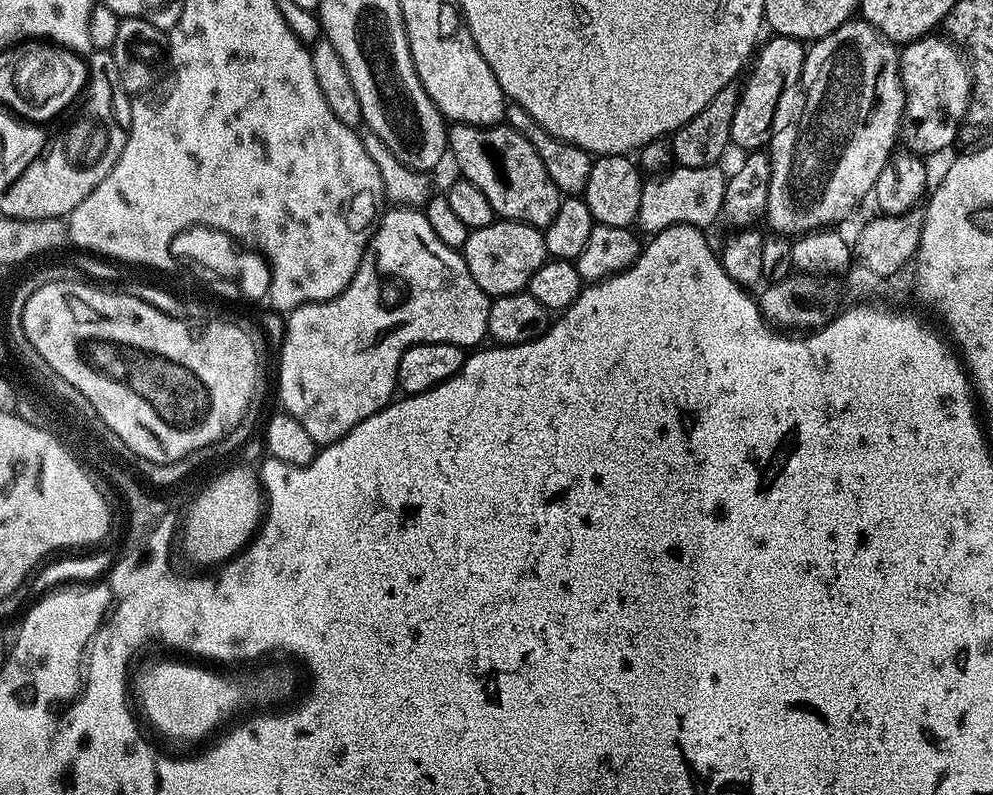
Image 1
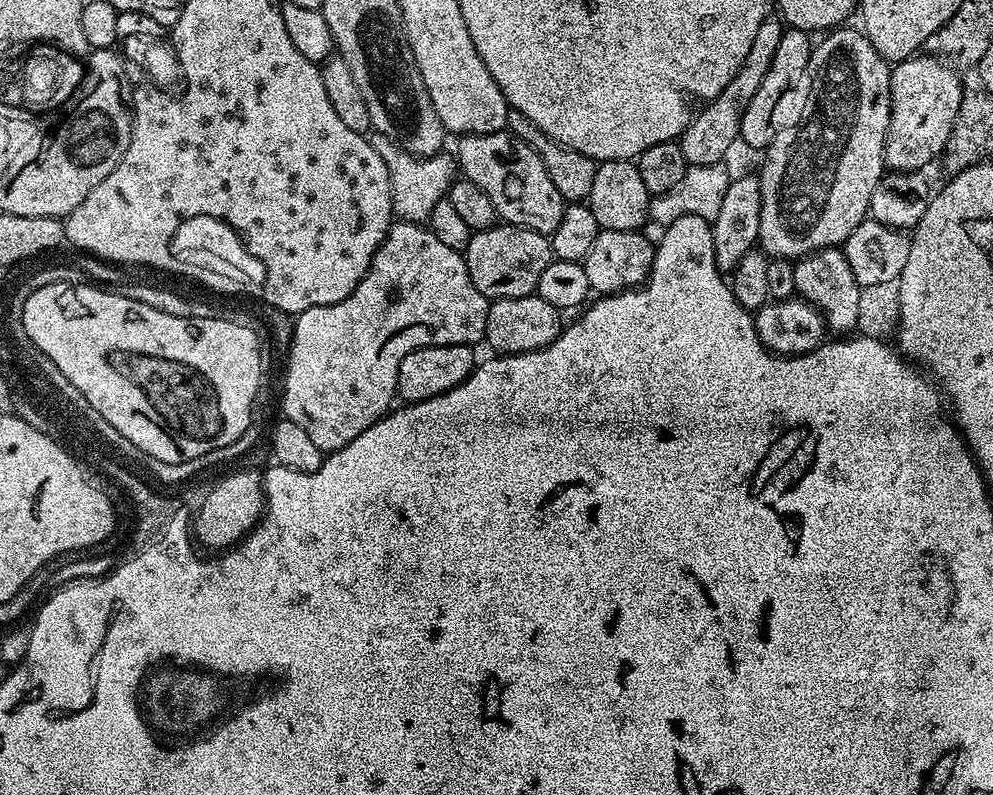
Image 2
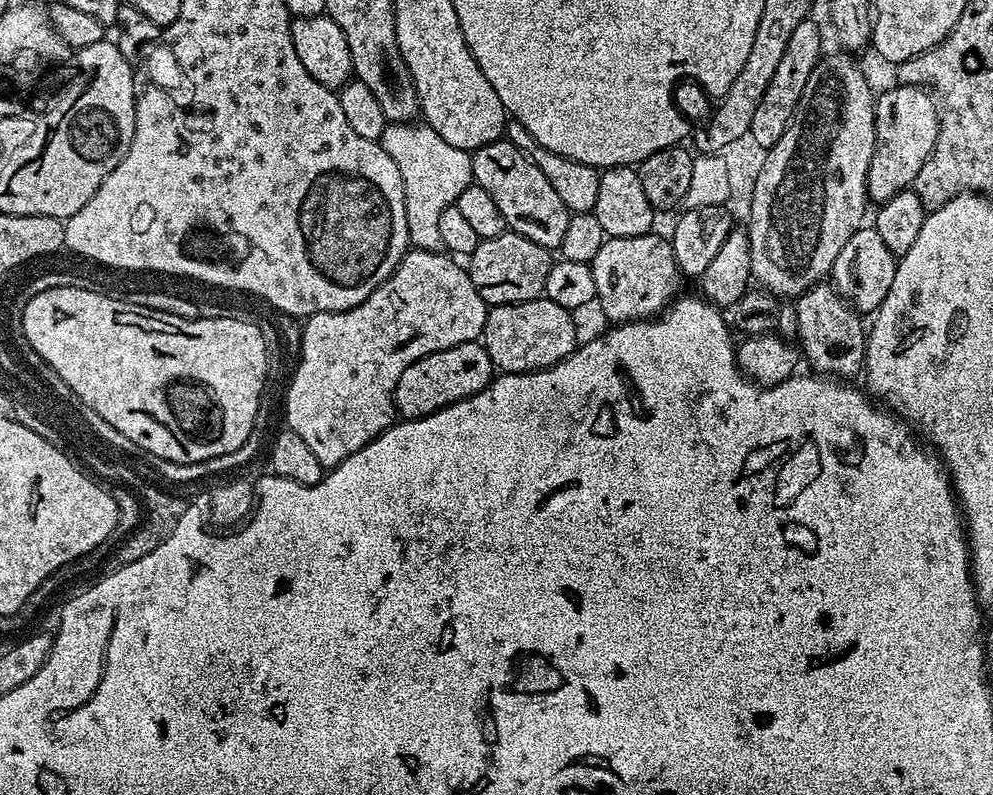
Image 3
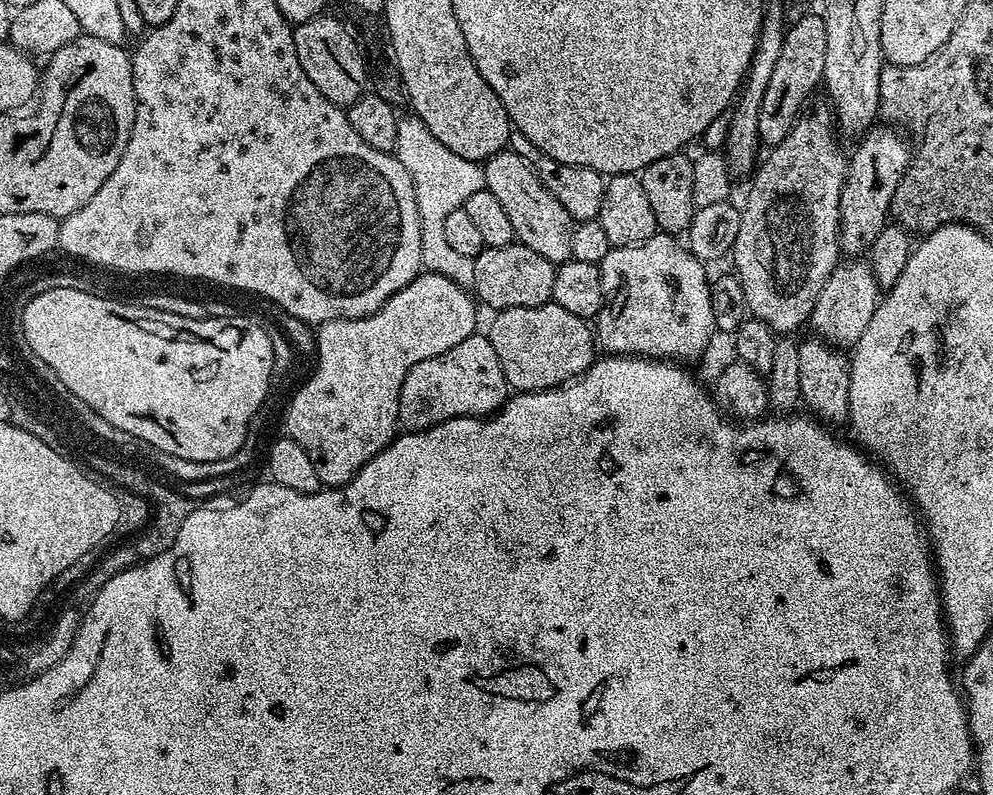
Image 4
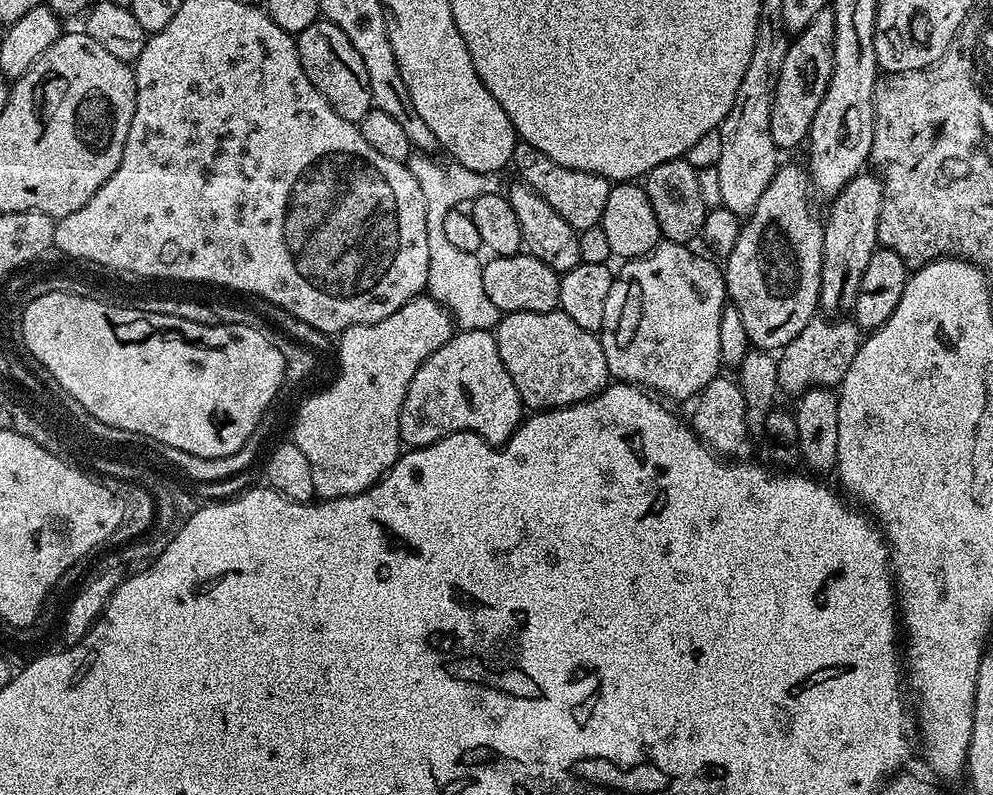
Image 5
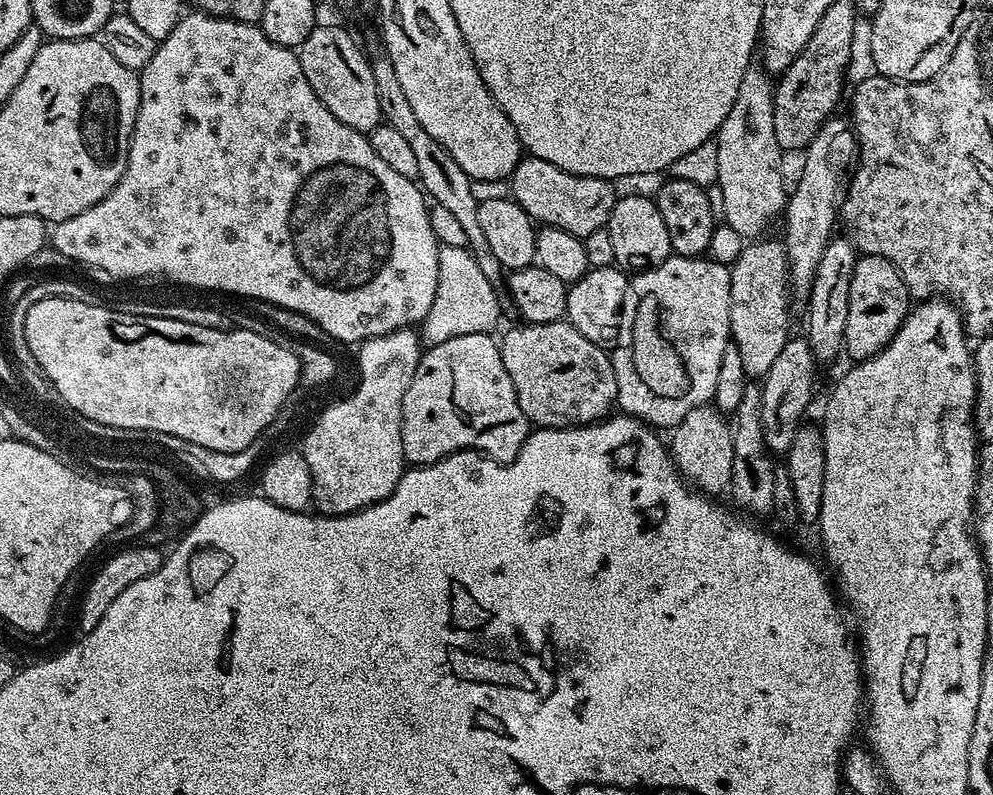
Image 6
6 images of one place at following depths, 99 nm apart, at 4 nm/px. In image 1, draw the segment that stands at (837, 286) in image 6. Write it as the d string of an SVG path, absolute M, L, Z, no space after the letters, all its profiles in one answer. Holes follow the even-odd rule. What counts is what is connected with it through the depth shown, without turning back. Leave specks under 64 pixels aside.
M936 35L921 36L899 49L900 80L904 83L902 140L918 154L940 152L950 147L960 132L960 123L965 123L968 103L972 100L969 61L951 39Z

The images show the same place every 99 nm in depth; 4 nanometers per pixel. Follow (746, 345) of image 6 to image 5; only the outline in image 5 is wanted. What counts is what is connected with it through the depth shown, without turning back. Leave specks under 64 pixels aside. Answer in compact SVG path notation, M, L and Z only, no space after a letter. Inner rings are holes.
M781 163L758 206L741 223L738 242L722 264L727 299L738 310L753 349L781 350L817 315L824 225L812 209L812 200L807 171L801 165Z

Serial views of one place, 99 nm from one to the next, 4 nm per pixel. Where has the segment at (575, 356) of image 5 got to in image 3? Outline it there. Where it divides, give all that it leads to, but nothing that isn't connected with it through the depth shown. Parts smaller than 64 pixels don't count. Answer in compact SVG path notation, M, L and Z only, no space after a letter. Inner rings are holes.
M546 298L527 300L517 304L491 305L484 323L482 343L490 354L493 369L499 370L501 373L537 372L540 368L549 368L565 360L578 347L576 324L572 321L572 316L573 313L569 309L558 306L558 302L550 302Z

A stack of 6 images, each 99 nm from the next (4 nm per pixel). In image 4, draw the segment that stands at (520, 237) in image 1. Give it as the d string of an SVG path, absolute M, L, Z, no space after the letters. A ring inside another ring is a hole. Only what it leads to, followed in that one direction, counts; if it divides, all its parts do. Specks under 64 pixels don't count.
M513 242L497 248L485 247L474 257L473 264L474 278L470 288L481 305L489 304L492 310L499 310L551 301L557 265L546 262L542 254L534 254L534 250L524 244Z

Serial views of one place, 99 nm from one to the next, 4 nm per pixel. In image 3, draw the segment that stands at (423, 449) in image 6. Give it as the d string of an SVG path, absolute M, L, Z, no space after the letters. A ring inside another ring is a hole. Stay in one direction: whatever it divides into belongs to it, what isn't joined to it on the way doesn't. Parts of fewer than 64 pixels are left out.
M467 340L465 344L418 358L418 362L406 366L406 370L402 370L402 378L398 378L396 411L406 420L429 416L456 400L478 394L493 378L492 359L483 343Z

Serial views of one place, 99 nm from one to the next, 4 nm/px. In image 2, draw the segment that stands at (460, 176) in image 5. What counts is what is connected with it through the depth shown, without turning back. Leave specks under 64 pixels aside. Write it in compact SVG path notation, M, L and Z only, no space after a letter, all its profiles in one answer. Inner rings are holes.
M375 130L371 131L368 137L371 146L386 163L387 172L390 174L393 215L402 222L425 223L431 210L451 187L456 174L453 159L449 155L444 156L445 154L426 157L411 156L384 134Z

